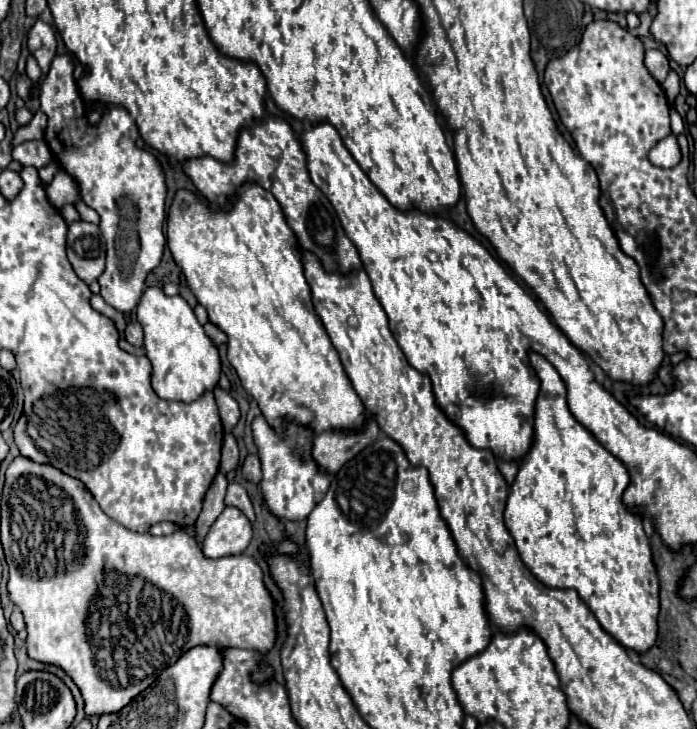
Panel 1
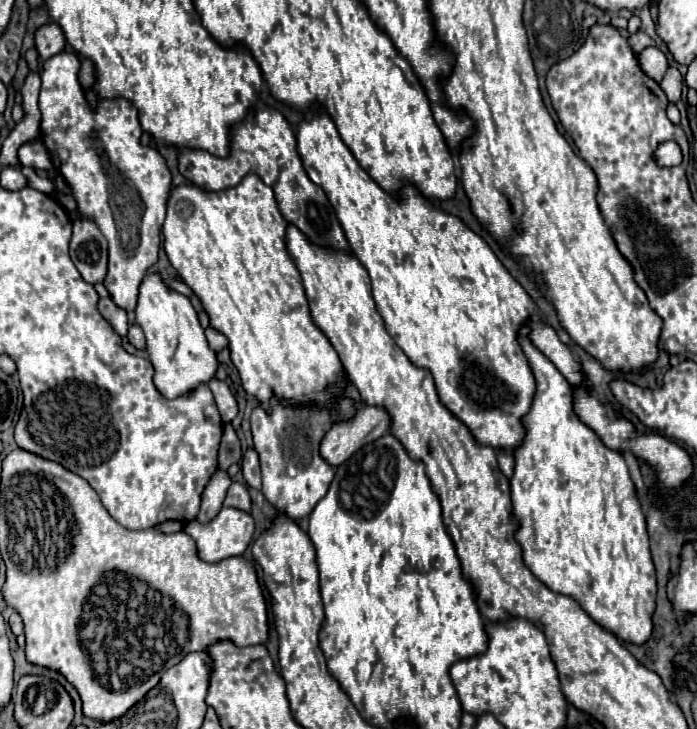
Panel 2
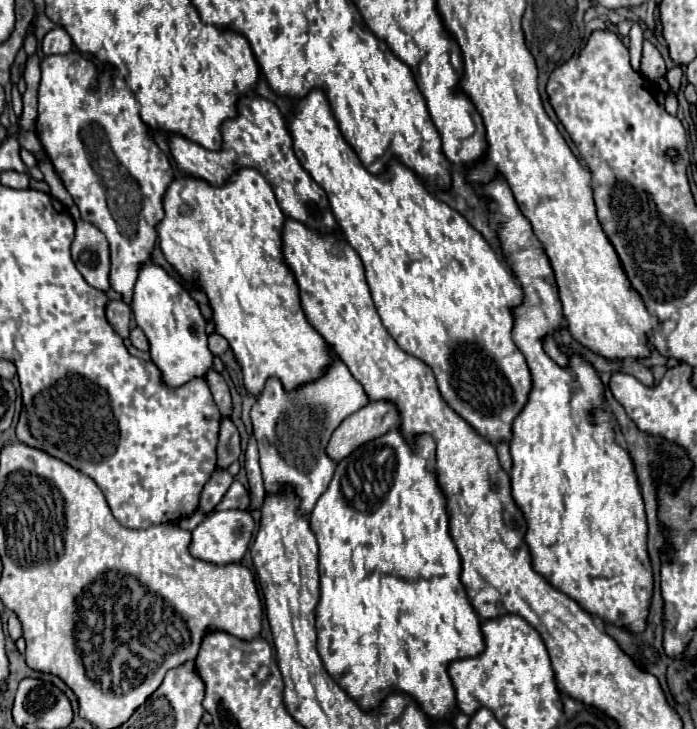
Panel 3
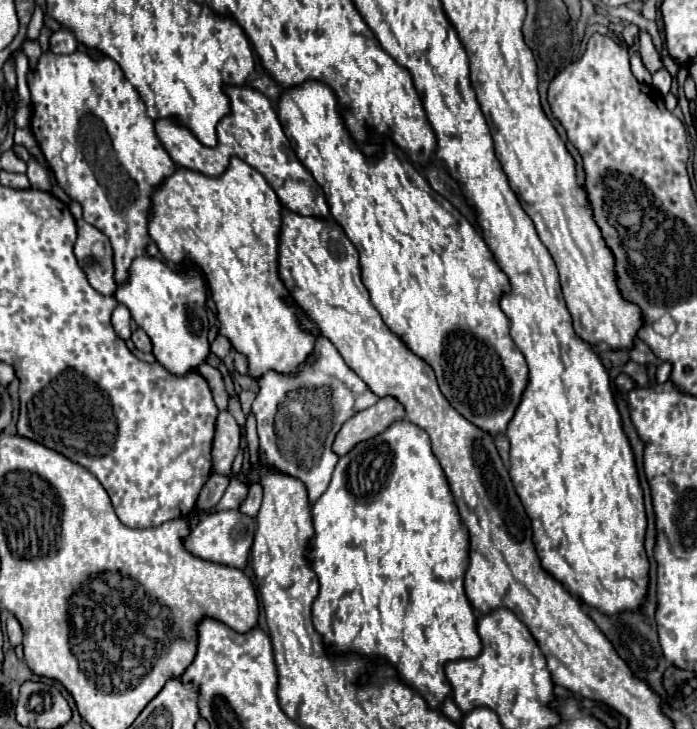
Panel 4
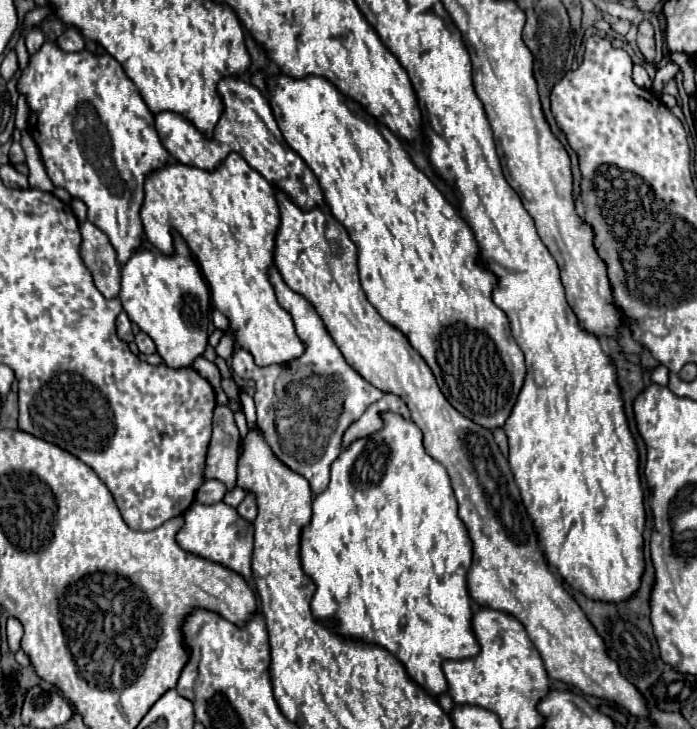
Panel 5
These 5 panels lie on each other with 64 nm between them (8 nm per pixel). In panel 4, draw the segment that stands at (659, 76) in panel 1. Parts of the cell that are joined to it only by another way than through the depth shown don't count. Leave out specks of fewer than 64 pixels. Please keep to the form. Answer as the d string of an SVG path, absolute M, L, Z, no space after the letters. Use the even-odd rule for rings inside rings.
M640 30L640 56L642 56L642 62L648 68L648 72L654 74L656 70L662 68L662 60L652 44L652 36L646 30Z

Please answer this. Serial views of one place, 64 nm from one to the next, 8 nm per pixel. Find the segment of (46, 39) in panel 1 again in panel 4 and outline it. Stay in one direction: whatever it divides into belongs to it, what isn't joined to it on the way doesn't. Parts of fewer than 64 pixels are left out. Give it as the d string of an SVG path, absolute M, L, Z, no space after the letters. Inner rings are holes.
M68 28L54 32L50 38L50 50L54 54L72 54L78 50L78 46L80 46L80 42L74 38L74 34Z

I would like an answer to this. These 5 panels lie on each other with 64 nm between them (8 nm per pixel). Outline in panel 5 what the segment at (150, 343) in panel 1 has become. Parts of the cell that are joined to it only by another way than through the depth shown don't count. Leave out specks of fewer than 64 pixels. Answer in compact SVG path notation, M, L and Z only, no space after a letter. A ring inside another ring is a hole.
M170 230L174 238L174 252L162 254L158 250L136 250L130 260L122 266L122 290L120 290L120 302L124 312L128 314L130 322L134 322L142 332L146 332L158 348L158 354L164 358L164 362L170 368L186 368L198 358L206 344L208 344L208 308L210 308L210 292L208 286L196 266L196 262L190 256L190 250L182 236L176 230Z

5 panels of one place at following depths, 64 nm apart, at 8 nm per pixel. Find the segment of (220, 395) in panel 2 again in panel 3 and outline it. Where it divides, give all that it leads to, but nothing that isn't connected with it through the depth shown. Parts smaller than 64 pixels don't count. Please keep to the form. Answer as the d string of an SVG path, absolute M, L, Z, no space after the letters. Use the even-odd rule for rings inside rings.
M208 370L204 378L212 390L216 406L220 408L220 414L230 416L232 414L232 402L230 402L230 390L228 390L228 384L224 382L224 378L216 370Z

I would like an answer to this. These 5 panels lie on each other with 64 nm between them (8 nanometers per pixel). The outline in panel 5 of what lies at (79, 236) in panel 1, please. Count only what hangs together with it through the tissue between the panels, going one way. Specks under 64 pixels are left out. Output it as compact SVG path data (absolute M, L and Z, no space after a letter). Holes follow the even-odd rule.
M92 222L80 224L82 232L82 258L92 272L96 288L106 298L118 298L120 292L120 264L116 260L116 250L112 248L108 236L96 228Z

